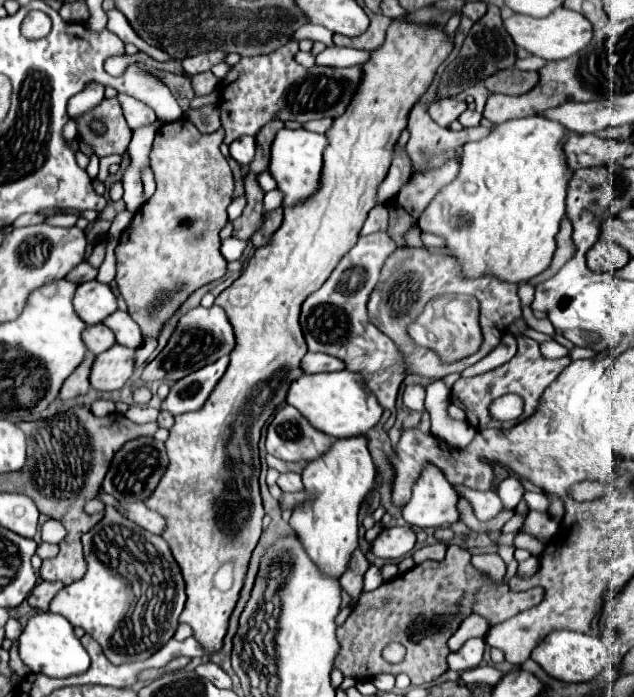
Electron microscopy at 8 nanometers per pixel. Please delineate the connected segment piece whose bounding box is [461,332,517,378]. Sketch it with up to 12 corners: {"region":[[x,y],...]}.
{"region":[[515,336],[501,344],[485,360],[467,368],[461,376],[477,376],[509,362],[517,352]]}

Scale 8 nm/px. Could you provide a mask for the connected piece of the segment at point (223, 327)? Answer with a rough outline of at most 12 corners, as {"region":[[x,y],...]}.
{"region":[[197,306],[145,366],[145,384],[175,382],[231,354],[225,310]]}

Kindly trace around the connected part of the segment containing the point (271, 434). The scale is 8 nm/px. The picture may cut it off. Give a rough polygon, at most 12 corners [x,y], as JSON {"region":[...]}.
{"region":[[293,406],[267,430],[267,452],[313,462],[337,438],[317,430]]}

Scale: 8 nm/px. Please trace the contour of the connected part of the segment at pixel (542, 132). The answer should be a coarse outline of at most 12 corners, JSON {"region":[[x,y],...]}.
{"region":[[493,126],[419,228],[529,282],[565,218],[569,130]]}

